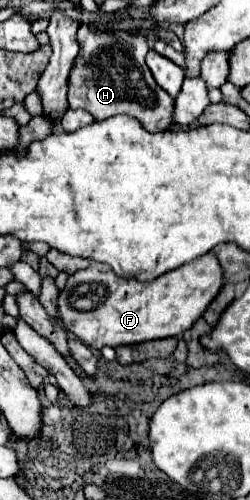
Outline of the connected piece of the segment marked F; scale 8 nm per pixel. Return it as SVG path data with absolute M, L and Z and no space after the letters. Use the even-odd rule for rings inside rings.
M213 252L155 278L155 282L131 282L119 278L109 266L91 264L69 276L65 290L59 294L59 320L93 350L171 336L181 338L203 316L221 288L223 272ZM79 300L87 300L87 308L79 308Z

